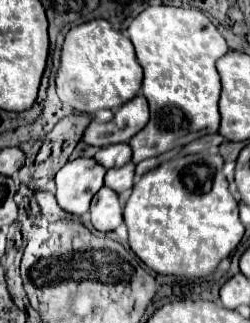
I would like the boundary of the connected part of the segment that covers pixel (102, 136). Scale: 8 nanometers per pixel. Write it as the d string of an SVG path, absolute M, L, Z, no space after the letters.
M143 95L133 97L115 113L109 123L91 121L83 141L95 147L107 147L113 143L127 143L135 133L139 133L149 121L149 105Z

